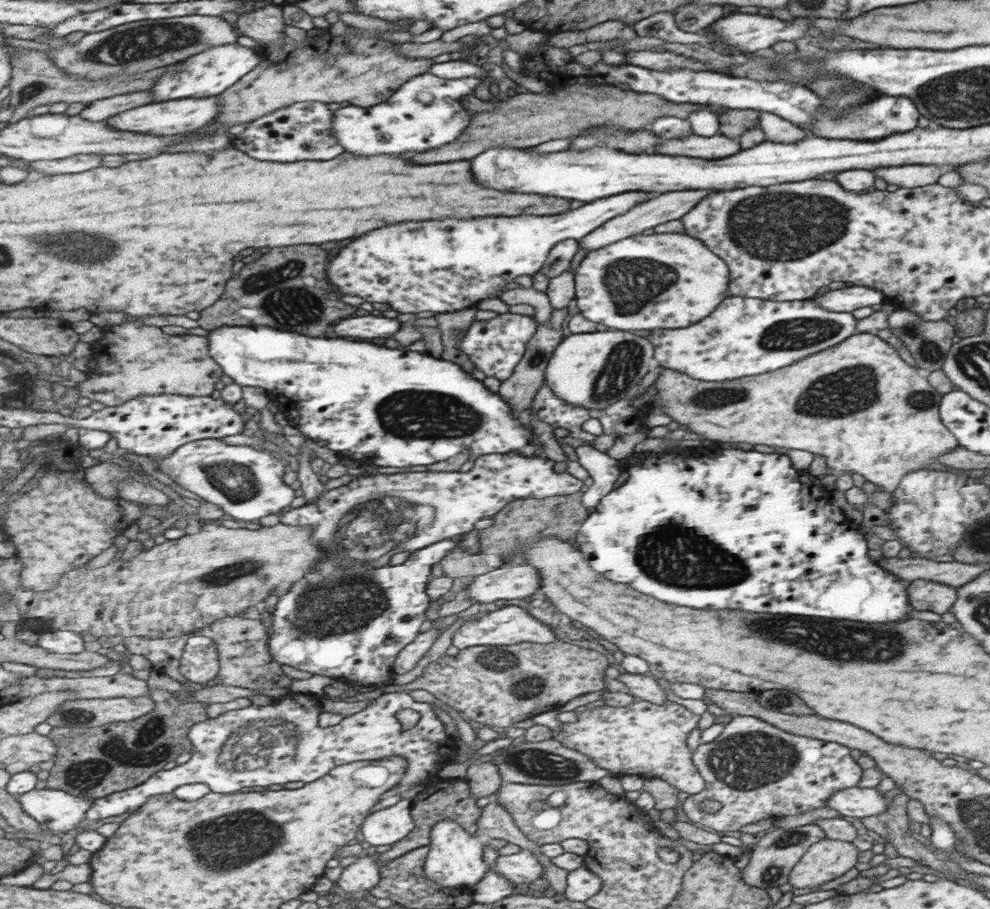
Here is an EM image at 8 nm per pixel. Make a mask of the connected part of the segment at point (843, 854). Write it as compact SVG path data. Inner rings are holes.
M825 837L807 848L790 870L787 882L793 888L819 886L853 868L855 858L857 850L852 843Z

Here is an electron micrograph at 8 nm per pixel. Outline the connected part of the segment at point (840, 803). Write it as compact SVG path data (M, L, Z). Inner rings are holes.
M852 786L834 792L827 806L851 821L883 812L888 807L888 801L874 788Z

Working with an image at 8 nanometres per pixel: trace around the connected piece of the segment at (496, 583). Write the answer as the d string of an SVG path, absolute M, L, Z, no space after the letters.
M527 563L503 564L487 573L477 575L459 596L475 602L495 602L525 598L540 588L538 570Z

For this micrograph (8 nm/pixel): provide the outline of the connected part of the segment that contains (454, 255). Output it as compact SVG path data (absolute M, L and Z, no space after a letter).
M631 191L617 198L589 202L559 216L489 216L471 220L431 220L431 222L401 222L363 234L345 246L333 262L329 262L329 281L349 296L361 296L367 302L385 302L401 314L419 312L457 312L476 306L479 300L491 298L496 290L505 290L517 276L532 276L541 269L547 252L567 238L579 241L611 218L625 213L631 206L649 200L646 192Z

